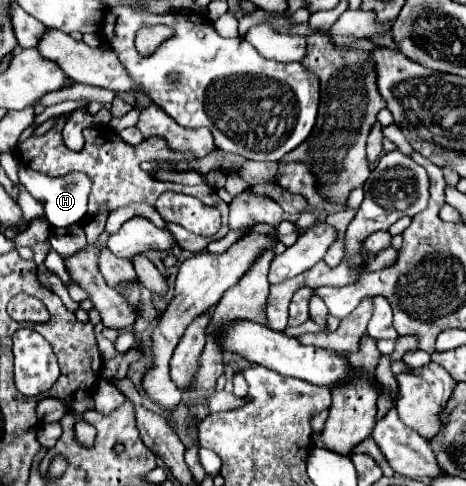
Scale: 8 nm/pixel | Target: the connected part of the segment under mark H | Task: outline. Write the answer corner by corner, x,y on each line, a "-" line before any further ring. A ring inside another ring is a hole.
20,165
18,169
20,183
30,191
32,197
44,201
44,213
52,227
70,227
74,223
80,223
88,215
88,193
90,193
90,181
82,173
70,173
68,177
44,177
42,173
36,173
34,169

